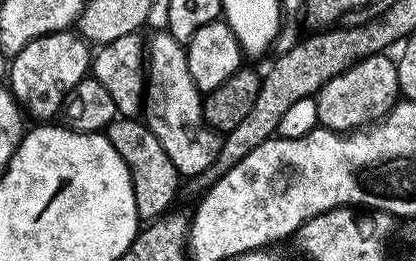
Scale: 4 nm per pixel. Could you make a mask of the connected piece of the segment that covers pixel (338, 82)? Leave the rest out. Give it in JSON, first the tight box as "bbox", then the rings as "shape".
{"bbox":[314,53,400,132],"shape":[[[386,53],[374,54],[357,64],[353,64],[345,72],[333,76],[329,84],[319,89],[314,95],[317,104],[319,126],[325,130],[350,132],[362,130],[384,118],[400,101],[399,68],[394,57]]]}

